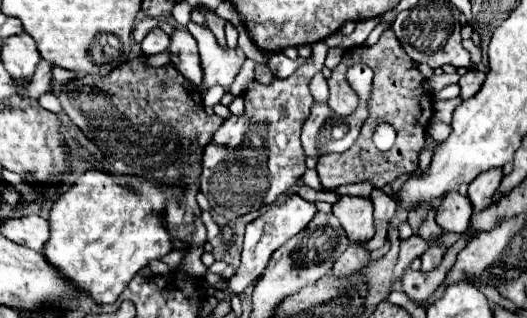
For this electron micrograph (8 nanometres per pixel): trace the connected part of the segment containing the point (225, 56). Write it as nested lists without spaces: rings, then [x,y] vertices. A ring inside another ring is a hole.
[[[189,22],[187,28],[199,44],[199,54],[201,54],[201,62],[203,62],[203,78],[205,78],[201,86],[211,88],[215,84],[221,84],[221,86],[229,88],[233,84],[235,76],[239,74],[243,62],[247,60],[245,52],[239,46],[221,48],[217,38],[203,24]]]

